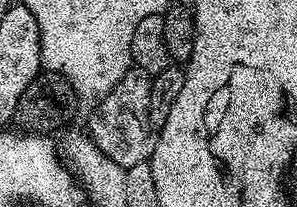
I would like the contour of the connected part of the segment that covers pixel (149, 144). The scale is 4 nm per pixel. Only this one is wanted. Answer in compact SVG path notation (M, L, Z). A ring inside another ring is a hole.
M132 66L117 82L108 96L99 99L97 110L90 118L89 137L110 160L123 169L149 161L155 150L156 130L151 122L150 98L153 77Z

